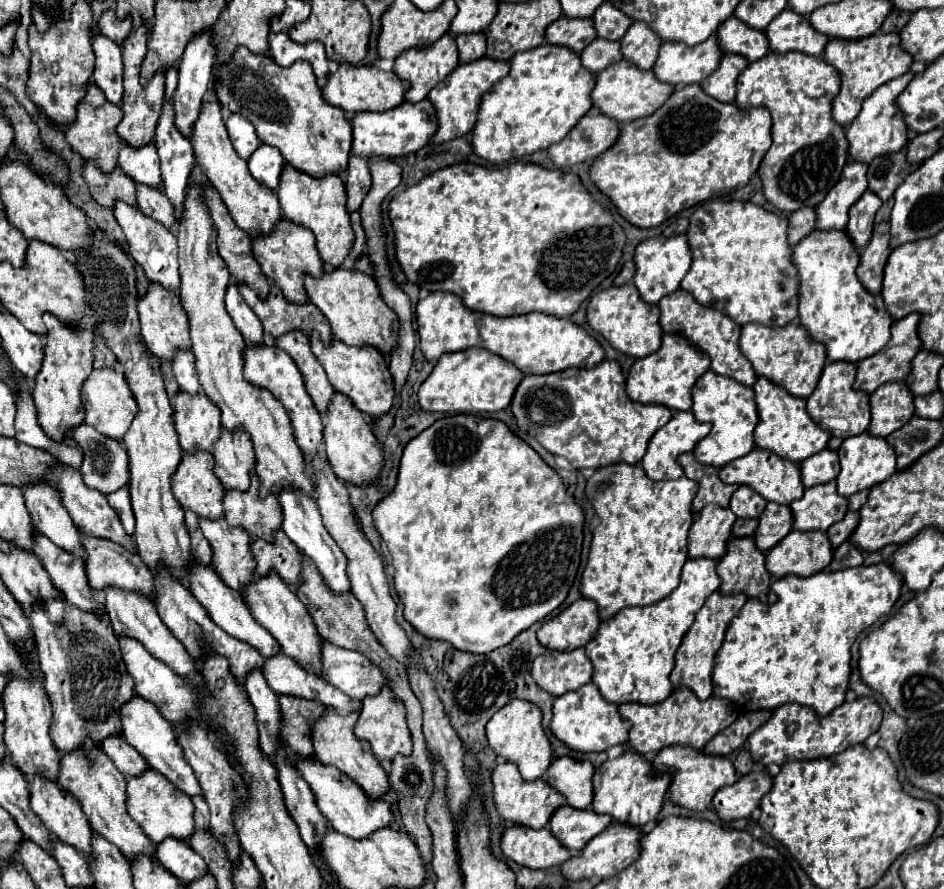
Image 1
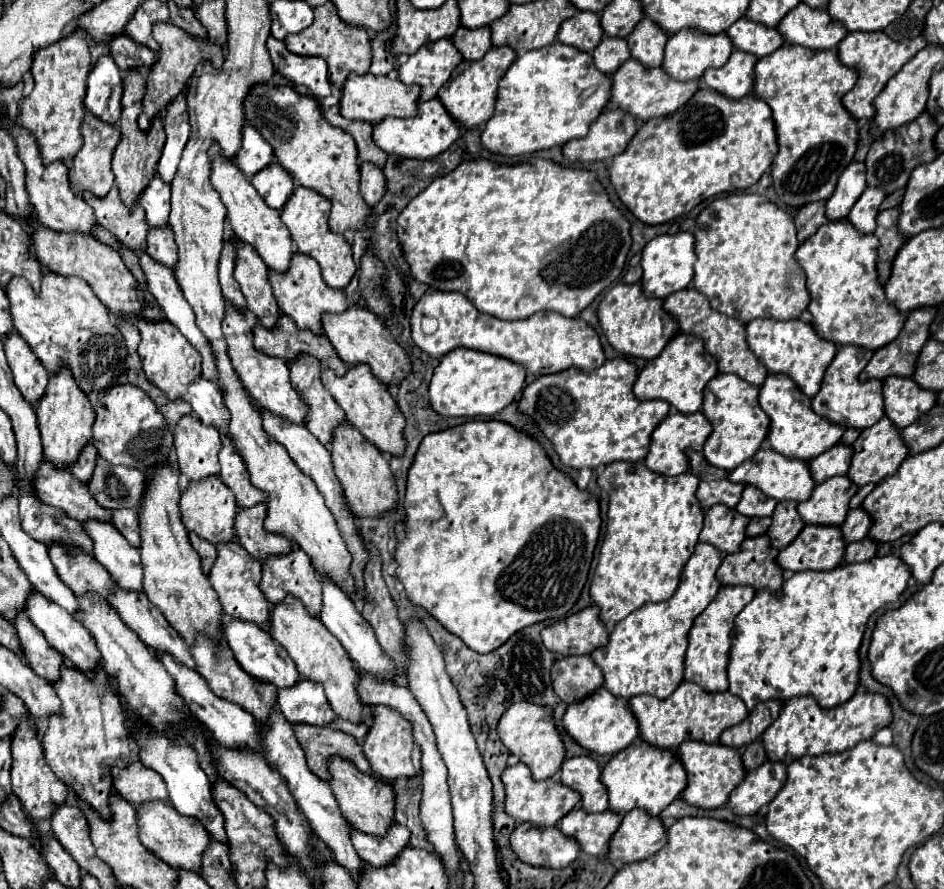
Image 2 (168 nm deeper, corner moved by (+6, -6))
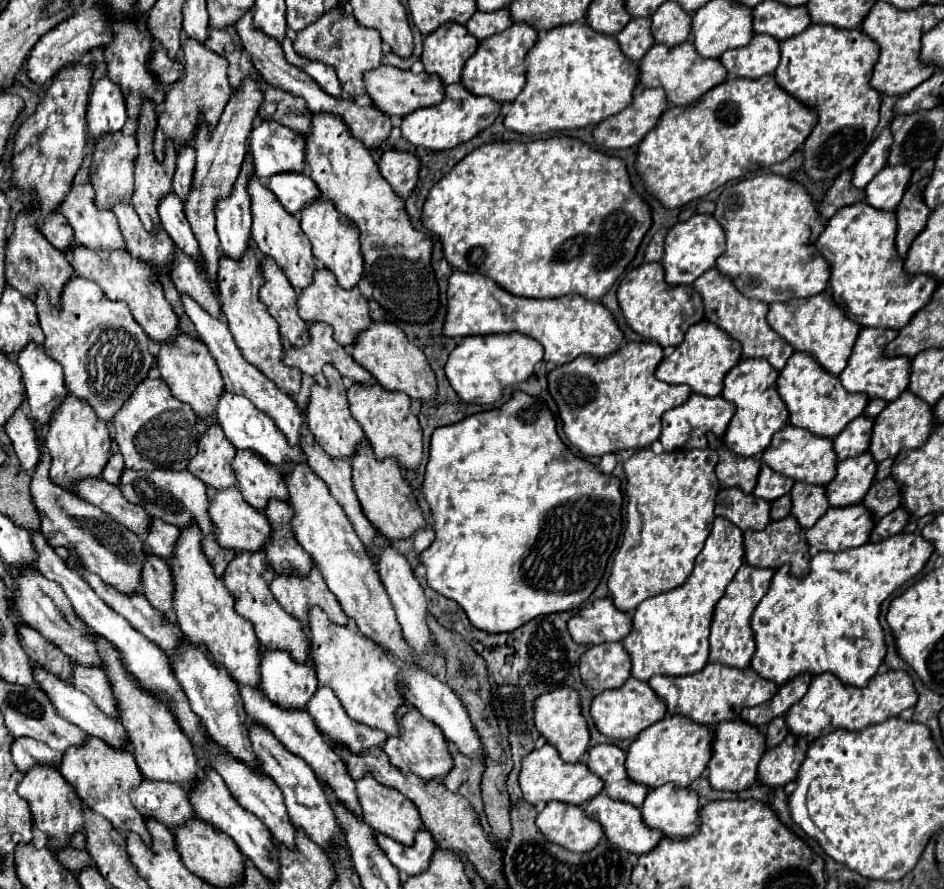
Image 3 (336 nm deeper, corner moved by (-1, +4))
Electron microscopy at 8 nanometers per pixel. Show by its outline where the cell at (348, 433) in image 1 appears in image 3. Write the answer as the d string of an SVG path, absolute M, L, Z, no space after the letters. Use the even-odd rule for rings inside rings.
M362 444L352 458L352 480L354 480L354 490L358 494L358 500L362 504L366 518L388 540L406 540L406 538L414 536L416 530L426 526L422 510L410 490L408 482L402 478L400 466L396 466L394 458L386 458L386 460L378 462L372 452L372 446Z

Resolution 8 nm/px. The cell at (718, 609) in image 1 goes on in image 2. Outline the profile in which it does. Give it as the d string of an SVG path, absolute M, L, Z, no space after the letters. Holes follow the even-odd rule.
M723 586L713 602L695 618L693 628L689 632L689 646L685 652L685 672L683 678L687 682L699 684L705 692L725 692L727 690L727 656L731 646L731 628L733 618L749 604L755 596L753 588L745 586Z

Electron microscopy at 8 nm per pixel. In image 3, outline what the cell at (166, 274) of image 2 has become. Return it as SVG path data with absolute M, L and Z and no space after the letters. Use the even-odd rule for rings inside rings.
M182 294L182 302L184 302L184 310L186 314L192 318L198 334L202 336L202 342L208 346L210 354L214 356L222 376L224 376L224 382L226 382L226 392L232 392L232 394L242 394L246 396L248 400L254 402L254 406L262 412L266 412L268 416L274 418L276 426L286 434L288 442L298 446L298 438L300 438L300 426L304 422L302 418L302 410L298 408L298 404L292 400L292 396L284 394L280 388L276 388L276 384L272 384L270 378L266 378L256 366L252 366L248 360L244 360L244 356L240 354L230 330L228 330L228 324L222 322L222 320L216 320L212 318L208 312L204 312L196 302L192 302L192 298L188 298L186 294Z

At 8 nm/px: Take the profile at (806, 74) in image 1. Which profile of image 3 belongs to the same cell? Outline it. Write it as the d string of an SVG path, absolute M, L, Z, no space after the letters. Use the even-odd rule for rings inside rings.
M812 24L802 34L782 40L780 54L776 82L800 102L818 108L818 124L802 148L804 170L812 180L836 178L842 170L852 168L872 142L880 92L870 86L870 78L880 48L860 28L832 30L832 26Z

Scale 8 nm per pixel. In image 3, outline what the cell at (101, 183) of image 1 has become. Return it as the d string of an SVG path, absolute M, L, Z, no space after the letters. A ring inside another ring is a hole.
M120 202L112 208L112 212L118 218L122 236L126 238L128 252L134 258L154 266L156 274L160 274L162 270L168 272L168 258L172 258L172 250L176 250L172 238L168 238L164 230L148 232L130 204Z

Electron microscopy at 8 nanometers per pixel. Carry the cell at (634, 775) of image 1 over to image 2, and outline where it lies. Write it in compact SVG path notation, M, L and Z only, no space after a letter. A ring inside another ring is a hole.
M645 742L633 744L615 754L601 770L601 782L609 794L609 808L617 814L627 814L633 808L645 810L649 816L659 816L685 788L687 774L673 752L649 746Z

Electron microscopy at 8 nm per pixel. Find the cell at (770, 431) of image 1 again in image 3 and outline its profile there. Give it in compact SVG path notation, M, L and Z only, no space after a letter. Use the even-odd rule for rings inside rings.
M794 352L786 364L786 368L778 376L778 392L788 406L790 424L810 430L816 436L832 438L838 436L844 426L860 416L868 404L864 394L848 394L844 386L840 386L840 378L828 374L810 354Z

